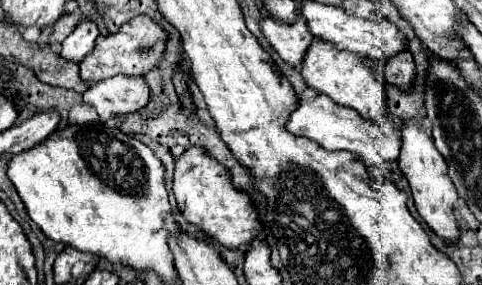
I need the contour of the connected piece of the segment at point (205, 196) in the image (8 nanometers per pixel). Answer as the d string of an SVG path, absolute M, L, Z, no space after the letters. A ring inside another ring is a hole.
M185 150L177 160L173 194L185 220L201 228L207 236L215 238L229 250L247 250L247 246L261 236L261 222L251 206L249 196L235 190L227 170L223 170L223 166L219 166L219 162L213 158L207 158L203 150Z

